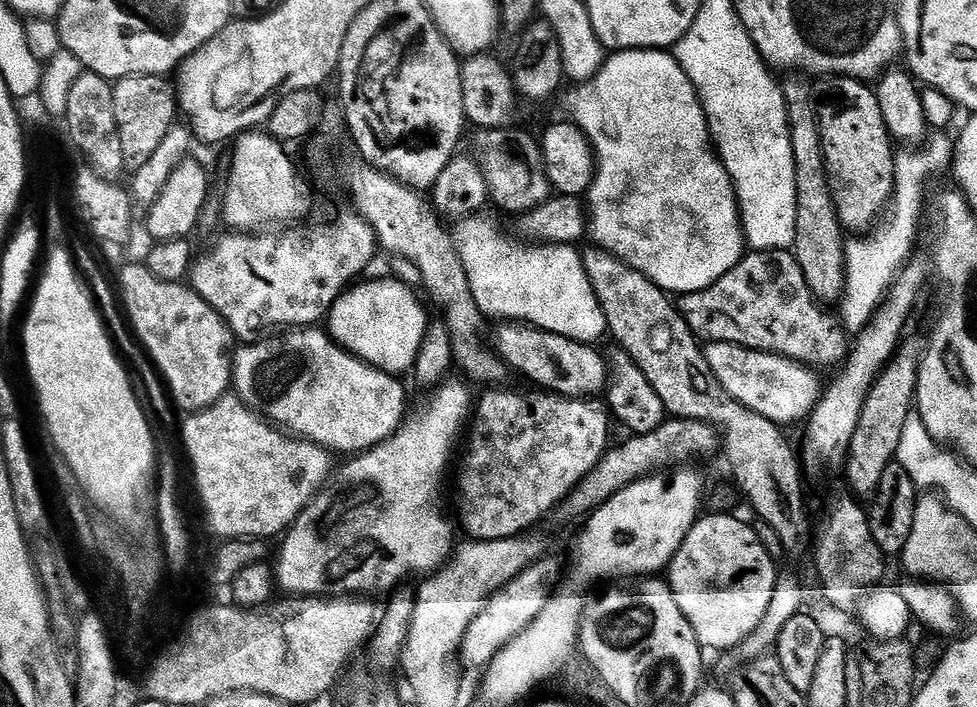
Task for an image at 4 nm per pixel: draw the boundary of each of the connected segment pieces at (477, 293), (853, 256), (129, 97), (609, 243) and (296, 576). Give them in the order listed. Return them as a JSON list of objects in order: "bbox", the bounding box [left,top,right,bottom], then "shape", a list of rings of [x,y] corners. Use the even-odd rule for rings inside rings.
[{"bbox":[454,214,608,345],"shape":[[[475,214],[461,219],[455,225],[457,228],[454,228],[454,237],[456,250],[470,282],[470,290],[474,294],[474,302],[478,302],[485,317],[492,319],[493,316],[494,319],[500,320],[496,322],[523,322],[531,327],[562,334],[571,340],[580,340],[590,345],[595,345],[599,336],[607,335],[608,320],[584,268],[584,257],[578,252],[576,256],[575,247],[545,243],[543,246],[534,246],[538,248],[527,248],[527,243],[519,239],[511,240],[500,229],[498,221],[484,215]]]},{"bbox":[838,133,955,332],"shape":[[[931,133],[928,138],[925,152],[931,155],[945,155],[946,162],[936,162],[934,158],[906,158],[905,162],[898,164],[898,173],[895,174],[895,186],[890,202],[898,202],[898,208],[906,214],[894,216],[892,222],[888,222],[884,230],[873,236],[872,233],[863,236],[852,236],[845,241],[845,281],[844,292],[838,304],[838,315],[845,329],[850,332],[863,331],[871,323],[880,305],[884,302],[892,284],[899,277],[905,267],[900,260],[902,254],[910,250],[908,246],[912,239],[912,226],[914,224],[914,210],[916,204],[924,204],[926,198],[926,186],[929,178],[946,174],[955,161],[955,141],[948,134]]]},{"bbox":[113,78,178,167],"shape":[[[142,78],[117,81],[113,85],[115,118],[118,119],[124,159],[129,165],[139,167],[150,159],[170,127],[175,125],[175,116],[178,116],[178,95],[175,85],[168,81],[166,78]]]},{"bbox":[571,48,746,296],"shape":[[[630,48],[616,50],[605,59],[603,66],[596,76],[587,83],[581,83],[576,96],[576,105],[572,108],[571,119],[582,129],[588,138],[588,143],[594,149],[598,169],[594,174],[594,183],[590,189],[592,208],[590,204],[590,236],[595,243],[619,260],[625,260],[634,270],[641,272],[650,282],[654,282],[663,292],[674,296],[686,293],[702,292],[712,284],[717,284],[730,270],[739,266],[746,255],[744,221],[741,219],[741,205],[732,177],[714,151],[712,132],[709,119],[704,110],[704,104],[696,92],[687,74],[686,68],[671,51],[662,48]]]},{"bbox":[274,382,474,597],"shape":[[[444,382],[434,394],[436,397],[388,440],[349,459],[352,461],[345,466],[336,484],[340,492],[321,491],[290,533],[283,537],[285,540],[274,565],[274,580],[278,588],[286,591],[284,593],[295,597],[321,597],[333,593],[338,584],[348,594],[384,592],[387,588],[395,589],[395,584],[411,572],[417,578],[424,578],[448,564],[454,543],[452,524],[444,513],[444,475],[452,464],[452,443],[459,438],[460,431],[465,431],[474,402],[460,384]],[[332,523],[336,524],[326,535],[328,524]]]}]

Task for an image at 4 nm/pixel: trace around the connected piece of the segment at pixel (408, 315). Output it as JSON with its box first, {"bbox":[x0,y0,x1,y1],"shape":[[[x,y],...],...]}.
{"bbox":[326,278,430,376],"shape":[[[392,278],[355,285],[342,292],[326,317],[327,333],[346,352],[387,374],[402,376],[415,367],[430,316],[415,294]]]}

